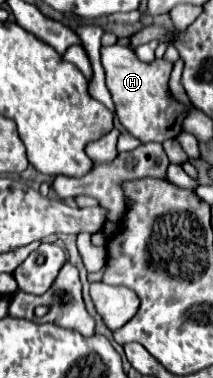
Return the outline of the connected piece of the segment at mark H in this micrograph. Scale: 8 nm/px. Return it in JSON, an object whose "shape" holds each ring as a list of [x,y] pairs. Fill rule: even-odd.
{"shape":[[[112,44],[102,48],[102,66],[106,70],[106,86],[116,104],[116,114],[122,126],[136,136],[140,142],[166,142],[182,134],[180,116],[188,116],[188,108],[170,94],[170,72],[172,62],[164,58],[156,58],[152,62],[140,62],[134,50],[128,46]]]}

